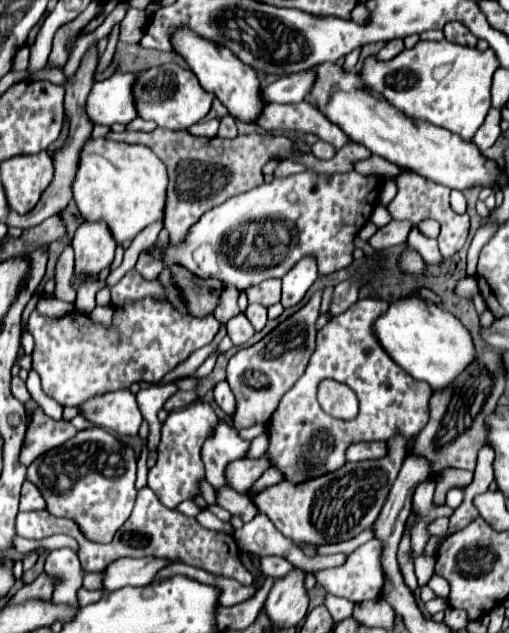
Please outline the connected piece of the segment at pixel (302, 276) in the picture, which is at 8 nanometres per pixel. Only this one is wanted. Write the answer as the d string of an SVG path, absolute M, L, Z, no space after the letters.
M302 258L300 262L296 262L290 272L282 278L282 306L294 306L298 304L308 288L314 284L314 280L318 278L318 268L314 258Z

